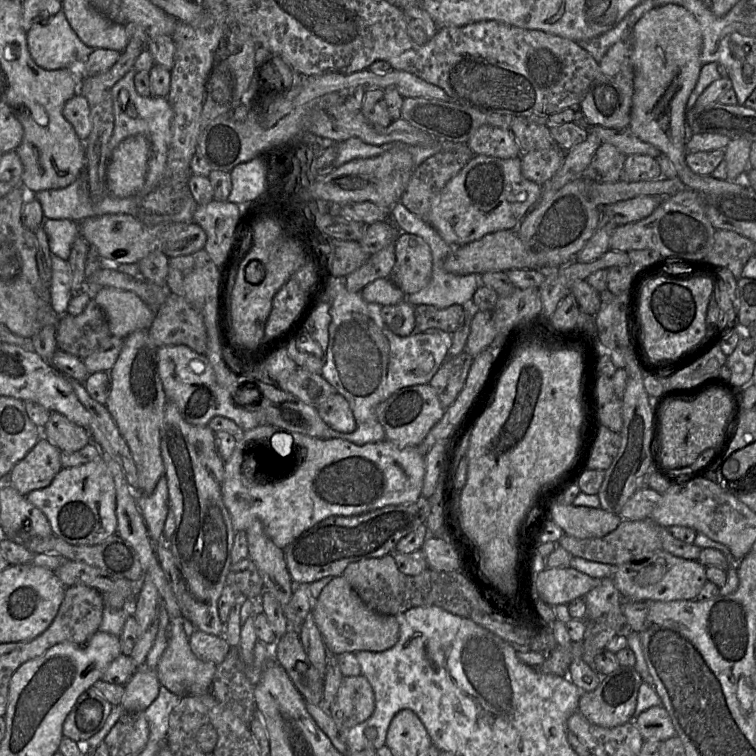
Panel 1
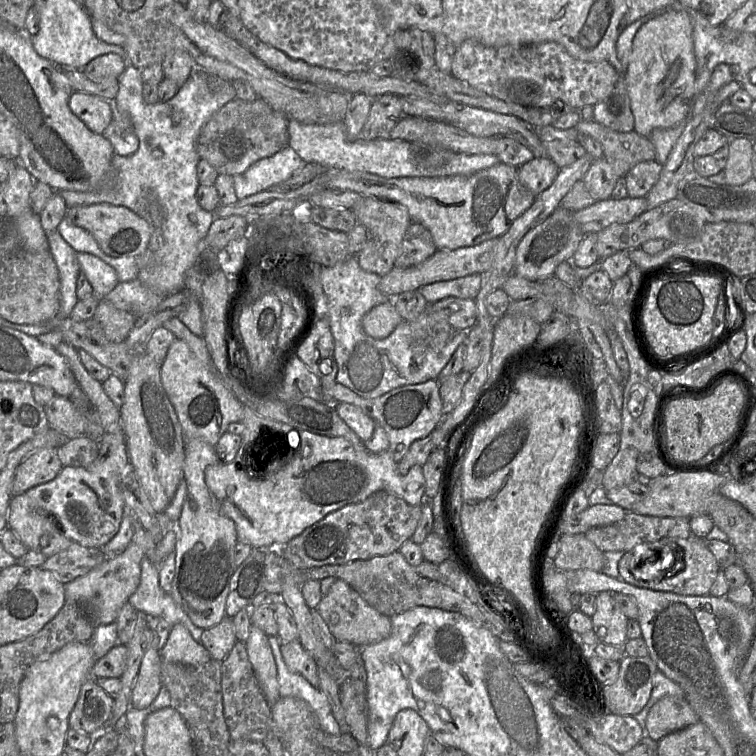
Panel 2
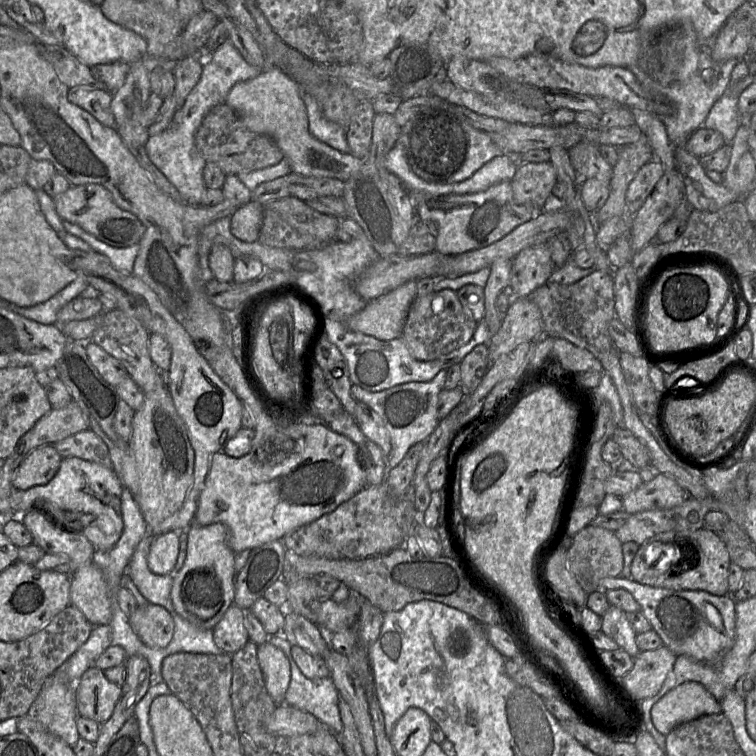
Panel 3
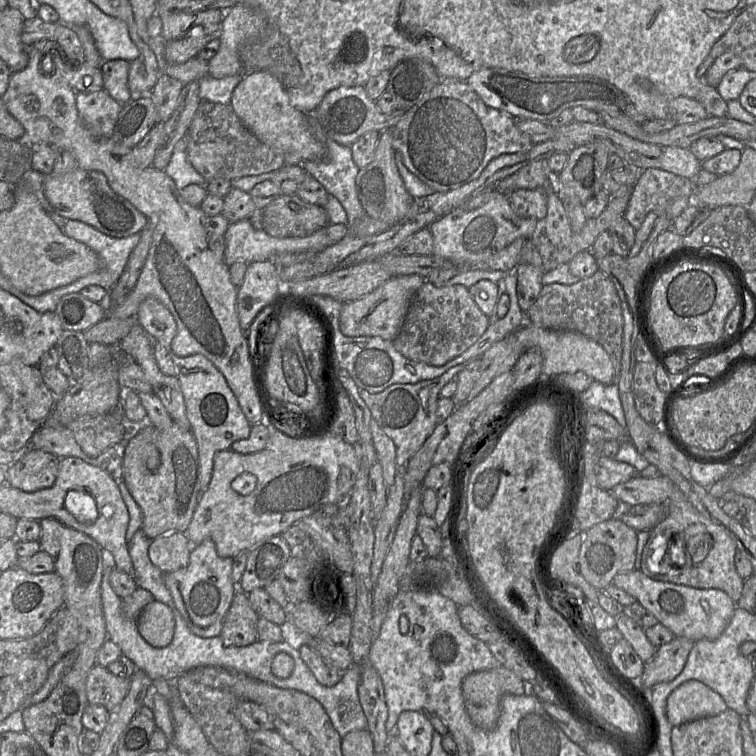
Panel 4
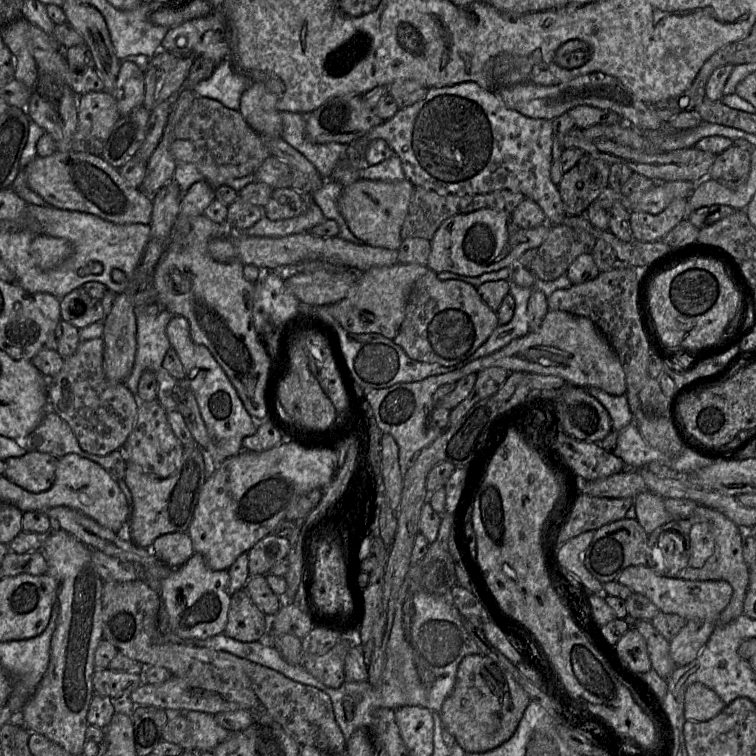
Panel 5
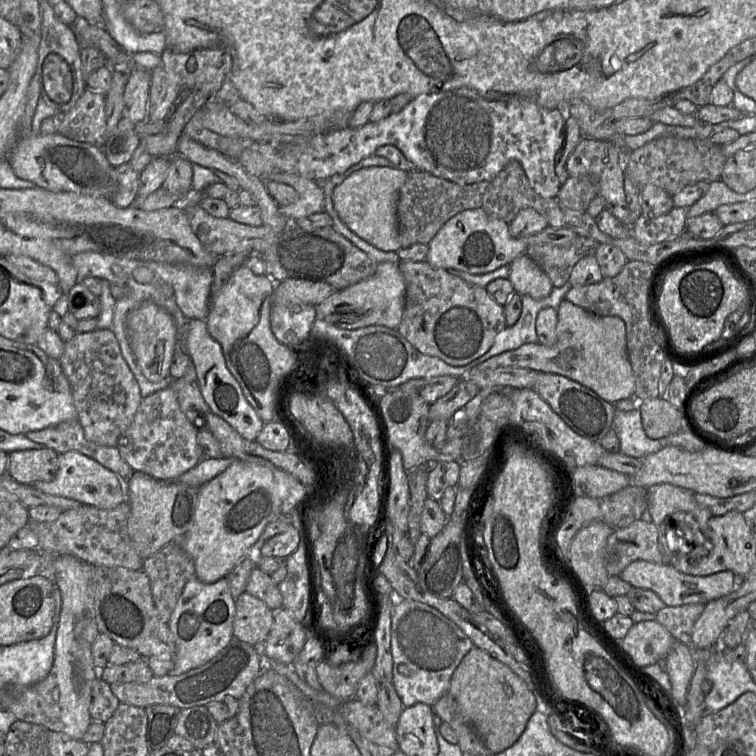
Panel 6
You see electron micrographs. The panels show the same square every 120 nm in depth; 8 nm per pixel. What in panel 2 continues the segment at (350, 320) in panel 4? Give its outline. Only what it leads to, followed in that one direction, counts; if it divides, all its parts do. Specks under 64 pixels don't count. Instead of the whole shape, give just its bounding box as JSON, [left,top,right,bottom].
[362,299,403,339]

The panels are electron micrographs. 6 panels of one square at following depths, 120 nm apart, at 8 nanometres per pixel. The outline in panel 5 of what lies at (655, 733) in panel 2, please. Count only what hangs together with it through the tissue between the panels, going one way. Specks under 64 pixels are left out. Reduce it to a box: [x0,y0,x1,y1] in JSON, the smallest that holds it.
[684,683,725,721]

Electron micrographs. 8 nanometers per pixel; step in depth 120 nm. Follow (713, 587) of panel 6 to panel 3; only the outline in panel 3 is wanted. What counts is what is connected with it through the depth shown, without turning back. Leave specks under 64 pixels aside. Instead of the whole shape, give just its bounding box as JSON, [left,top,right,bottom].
[599,577,736,661]

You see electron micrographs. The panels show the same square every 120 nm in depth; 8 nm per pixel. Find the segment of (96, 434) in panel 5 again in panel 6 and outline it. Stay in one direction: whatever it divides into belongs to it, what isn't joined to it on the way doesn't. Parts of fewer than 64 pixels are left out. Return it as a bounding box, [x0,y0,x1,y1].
[59,329,142,447]

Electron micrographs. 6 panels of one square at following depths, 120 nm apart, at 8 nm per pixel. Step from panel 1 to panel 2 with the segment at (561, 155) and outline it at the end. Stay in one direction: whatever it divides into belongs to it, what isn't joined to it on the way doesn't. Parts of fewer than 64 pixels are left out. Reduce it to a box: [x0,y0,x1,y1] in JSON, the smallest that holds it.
[517,157,560,196]

